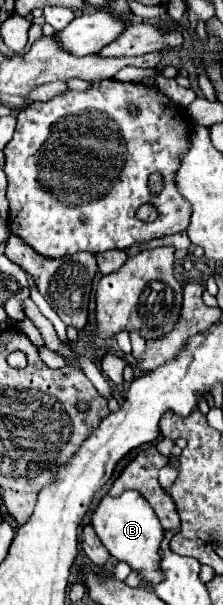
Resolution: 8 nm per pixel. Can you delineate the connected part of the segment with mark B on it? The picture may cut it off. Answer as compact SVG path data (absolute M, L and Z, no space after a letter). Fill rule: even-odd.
M123 492L119 498L111 498L109 494L103 496L97 510L91 516L91 526L95 528L99 540L109 550L109 554L121 562L127 562L133 572L139 574L141 584L155 586L163 582L161 572L161 556L159 546L163 542L163 528L159 528L159 520L155 520L155 512L139 492Z

